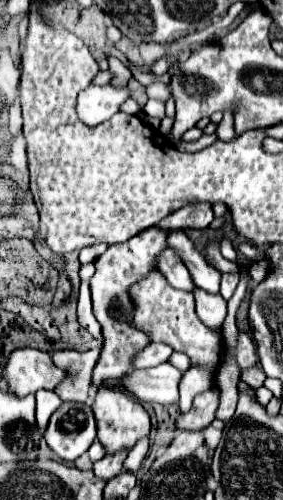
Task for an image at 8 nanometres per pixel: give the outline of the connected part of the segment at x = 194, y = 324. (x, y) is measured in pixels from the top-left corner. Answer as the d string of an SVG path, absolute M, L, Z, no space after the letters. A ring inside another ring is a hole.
M152 269L152 273L148 277L138 281L136 285L132 285L130 297L134 303L132 325L136 329L140 329L144 335L148 335L150 343L166 343L174 351L186 353L190 357L192 367L198 365L198 367L210 369L210 355L218 355L218 357L214 357L214 359L218 359L218 361L214 361L214 371L218 371L218 367L222 367L226 363L230 351L226 347L222 331L206 327L196 315L194 295L184 293L180 289L172 289L172 285L168 285L168 281L162 277L162 273L158 269Z

